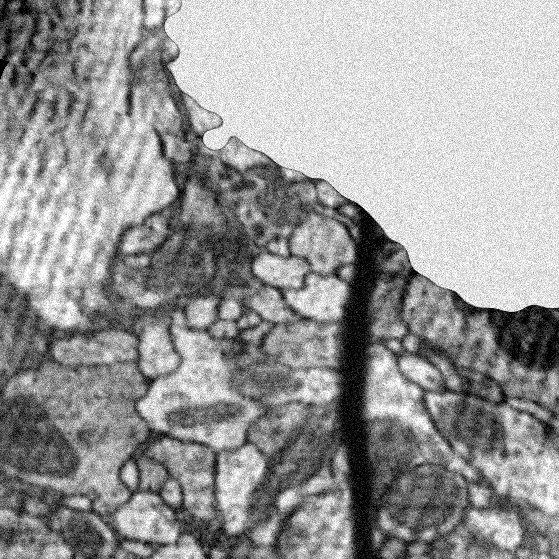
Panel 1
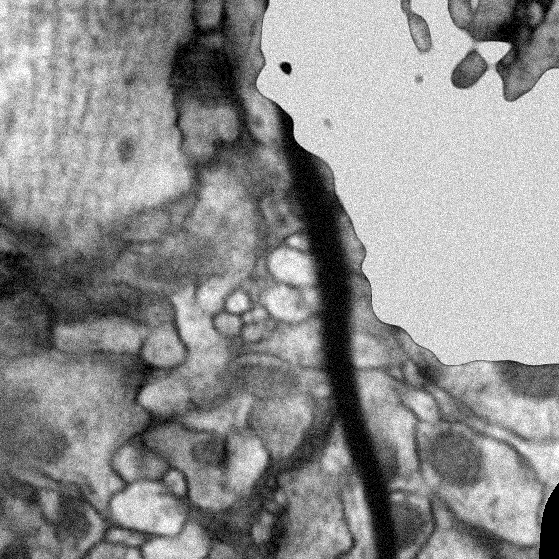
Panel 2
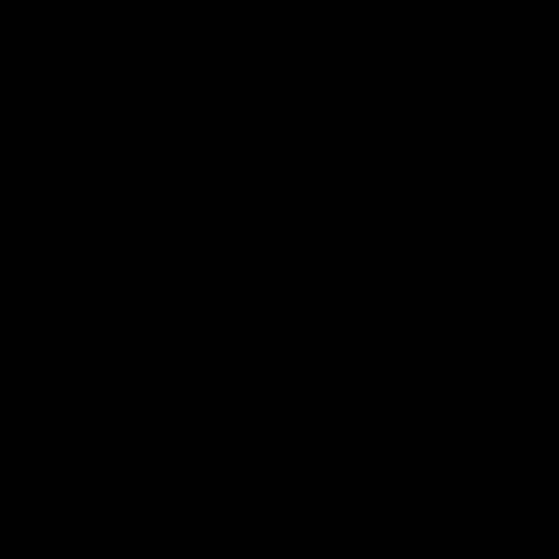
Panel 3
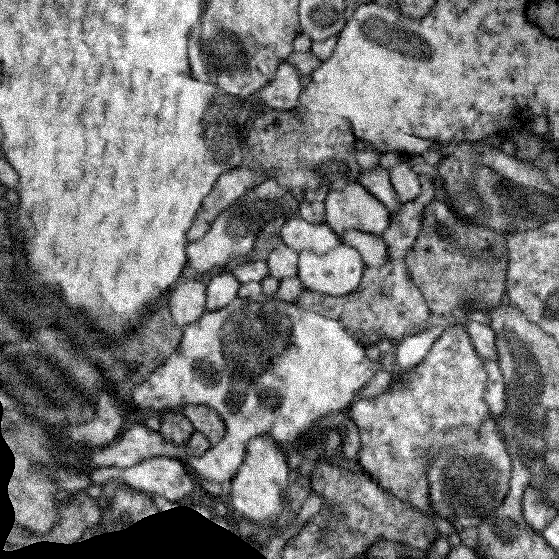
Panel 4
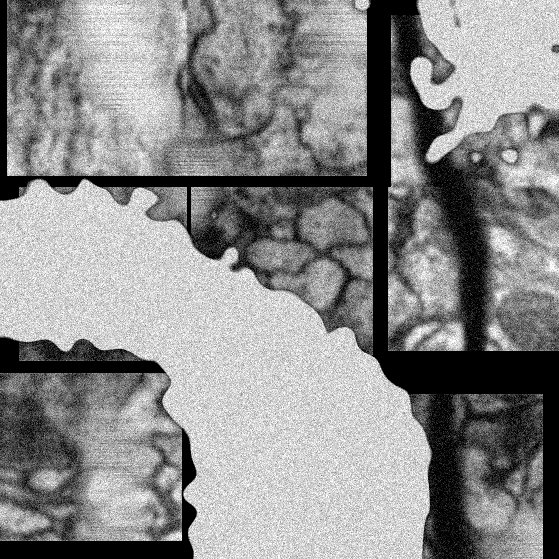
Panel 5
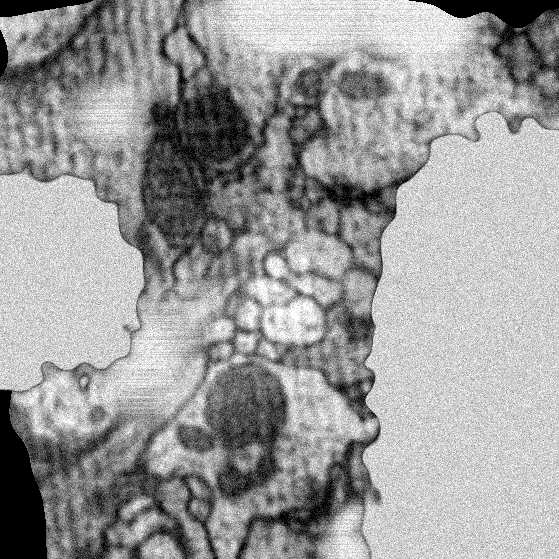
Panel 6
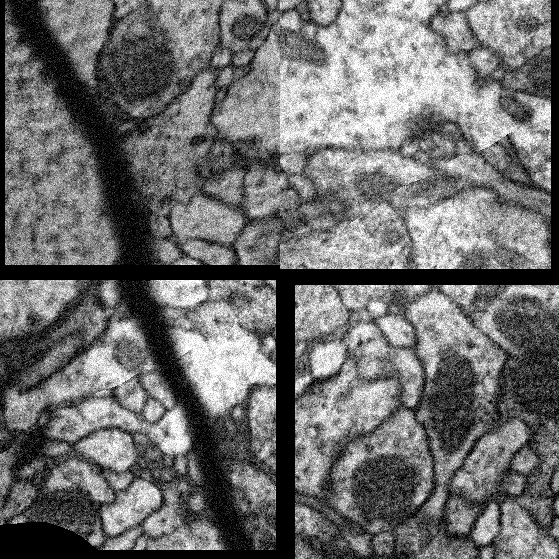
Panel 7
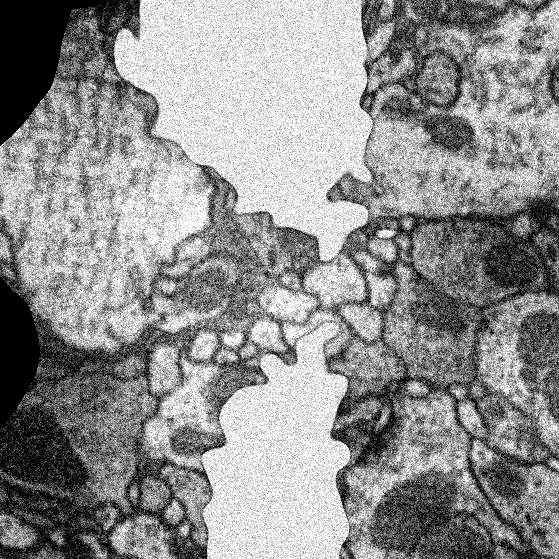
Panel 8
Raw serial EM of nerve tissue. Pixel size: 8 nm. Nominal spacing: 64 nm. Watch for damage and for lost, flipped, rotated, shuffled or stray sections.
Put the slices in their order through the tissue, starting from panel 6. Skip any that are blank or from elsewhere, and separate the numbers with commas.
6, 7, 4, 5, 8, 1, 2

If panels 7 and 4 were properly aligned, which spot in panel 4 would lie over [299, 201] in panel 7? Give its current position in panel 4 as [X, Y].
[442, 197]

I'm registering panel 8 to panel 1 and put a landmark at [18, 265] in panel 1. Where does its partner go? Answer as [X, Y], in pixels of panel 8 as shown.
[53, 276]

